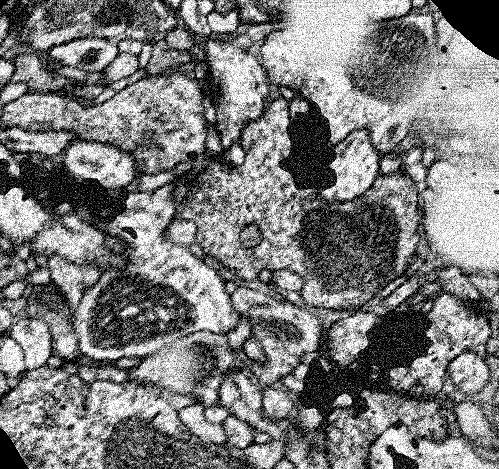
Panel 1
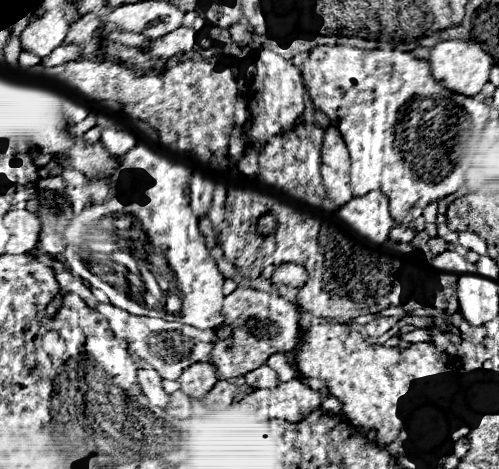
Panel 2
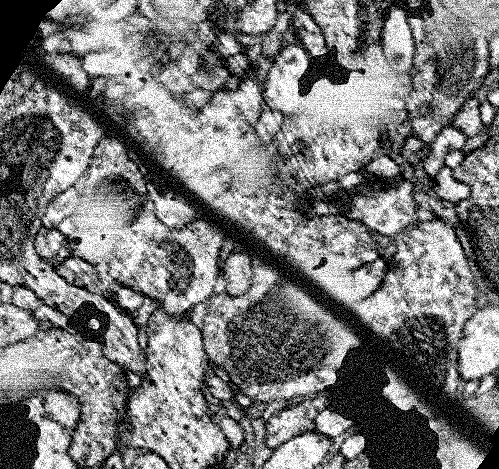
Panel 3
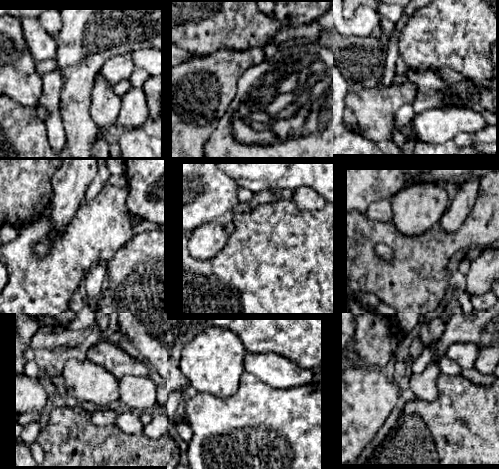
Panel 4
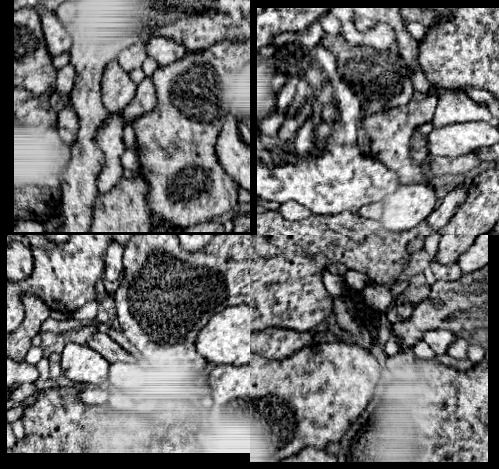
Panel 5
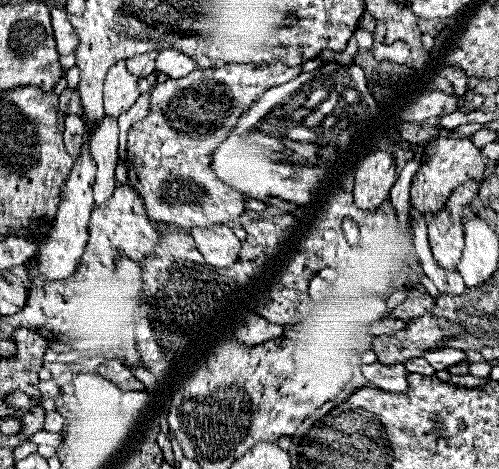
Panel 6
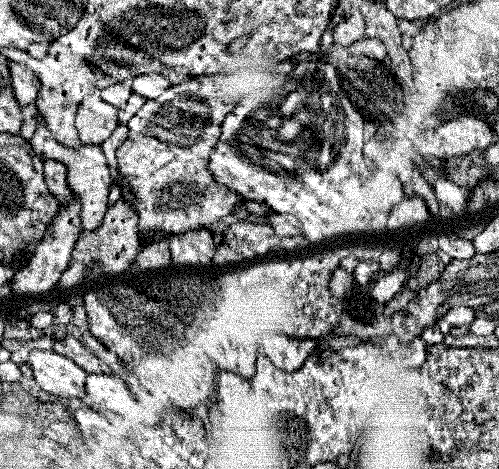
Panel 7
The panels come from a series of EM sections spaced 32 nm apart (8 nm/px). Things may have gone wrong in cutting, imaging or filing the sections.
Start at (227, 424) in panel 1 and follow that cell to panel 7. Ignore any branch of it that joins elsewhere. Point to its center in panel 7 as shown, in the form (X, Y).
(118, 95)

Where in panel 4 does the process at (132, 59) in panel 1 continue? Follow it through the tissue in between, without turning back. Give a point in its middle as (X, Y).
(482, 273)

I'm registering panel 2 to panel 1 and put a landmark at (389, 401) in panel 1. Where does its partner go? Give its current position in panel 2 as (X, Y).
(336, 434)

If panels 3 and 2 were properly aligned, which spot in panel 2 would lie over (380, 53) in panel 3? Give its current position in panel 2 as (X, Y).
(151, 40)

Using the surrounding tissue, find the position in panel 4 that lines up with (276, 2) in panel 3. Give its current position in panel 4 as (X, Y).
(457, 134)

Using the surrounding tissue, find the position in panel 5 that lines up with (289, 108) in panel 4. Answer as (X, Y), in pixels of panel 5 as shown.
(287, 126)

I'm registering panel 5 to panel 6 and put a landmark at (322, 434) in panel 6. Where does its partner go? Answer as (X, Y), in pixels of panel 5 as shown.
(371, 440)

